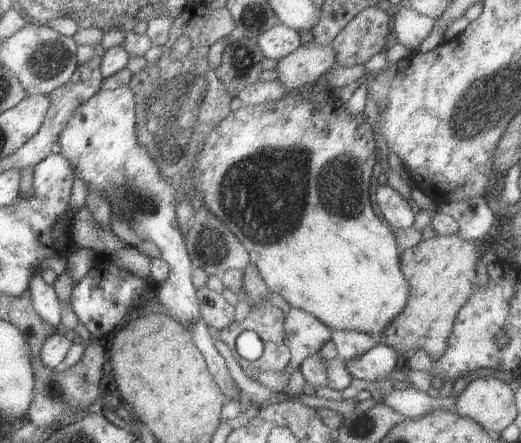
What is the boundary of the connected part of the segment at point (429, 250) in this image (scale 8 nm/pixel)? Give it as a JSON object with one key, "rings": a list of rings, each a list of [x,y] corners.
{"rings":[[[457,231],[448,235],[437,234],[401,252],[400,266],[408,281],[410,296],[404,310],[379,335],[378,343],[394,348],[399,357],[410,355],[415,350],[424,350],[428,356],[440,358],[448,348],[448,337],[452,334],[458,311],[474,292],[476,264],[486,246],[485,242],[460,238]]]}

